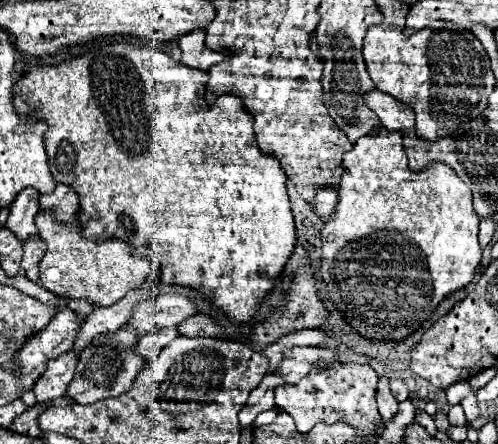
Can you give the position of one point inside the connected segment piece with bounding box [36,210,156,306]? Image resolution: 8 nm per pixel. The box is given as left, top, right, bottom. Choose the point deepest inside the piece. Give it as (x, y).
(73, 266)

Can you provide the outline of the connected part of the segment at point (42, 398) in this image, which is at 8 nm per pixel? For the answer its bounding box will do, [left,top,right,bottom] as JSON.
[34,350,78,402]

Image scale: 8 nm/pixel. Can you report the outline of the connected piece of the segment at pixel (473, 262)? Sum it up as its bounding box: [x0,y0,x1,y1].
[320,126,482,340]

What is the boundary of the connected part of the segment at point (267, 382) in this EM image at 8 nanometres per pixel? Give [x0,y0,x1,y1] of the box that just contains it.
[248,374,286,410]

